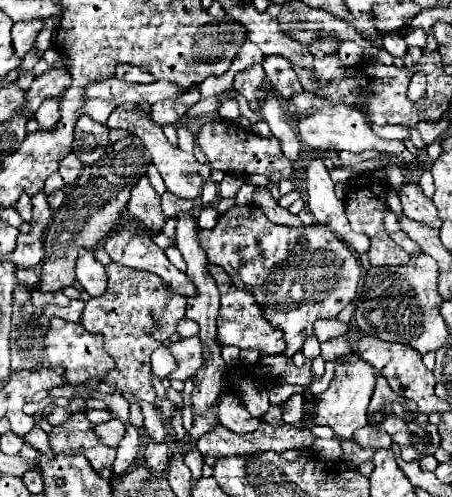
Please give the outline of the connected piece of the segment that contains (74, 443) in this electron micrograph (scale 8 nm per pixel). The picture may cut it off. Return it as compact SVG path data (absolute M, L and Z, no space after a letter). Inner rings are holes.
M84 410L76 412L70 418L70 422L52 428L54 434L60 432L57 436L52 436L51 432L50 436L48 435L52 452L54 454L84 454L94 470L112 469L114 450L102 448L102 442L96 438L92 428L94 424L86 418ZM98 454L106 454L106 456L98 456Z

